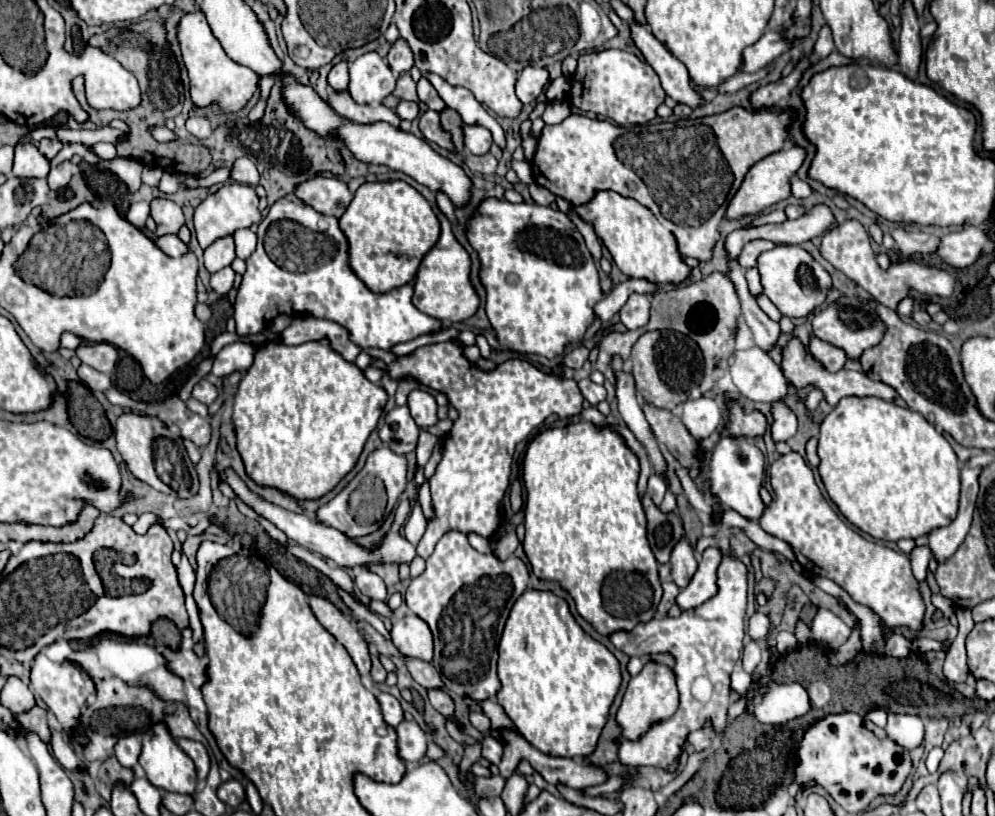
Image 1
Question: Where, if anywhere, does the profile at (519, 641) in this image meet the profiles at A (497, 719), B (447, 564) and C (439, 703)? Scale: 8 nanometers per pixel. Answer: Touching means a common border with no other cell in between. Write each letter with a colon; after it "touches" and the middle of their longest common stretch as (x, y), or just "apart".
A: touches (508, 716)
B: touches (499, 641)
C: apart

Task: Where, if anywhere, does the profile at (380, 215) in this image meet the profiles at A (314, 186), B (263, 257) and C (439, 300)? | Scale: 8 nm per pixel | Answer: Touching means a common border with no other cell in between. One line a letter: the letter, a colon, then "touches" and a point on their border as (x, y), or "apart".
A: touches (347, 207)
B: touches (357, 274)
C: touches (434, 244)

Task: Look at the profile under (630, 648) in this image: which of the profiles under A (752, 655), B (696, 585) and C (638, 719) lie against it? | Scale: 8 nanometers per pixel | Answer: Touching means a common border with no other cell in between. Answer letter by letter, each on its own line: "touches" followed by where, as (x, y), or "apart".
A: touches (742, 653)
B: touches (716, 583)
C: touches (663, 719)

